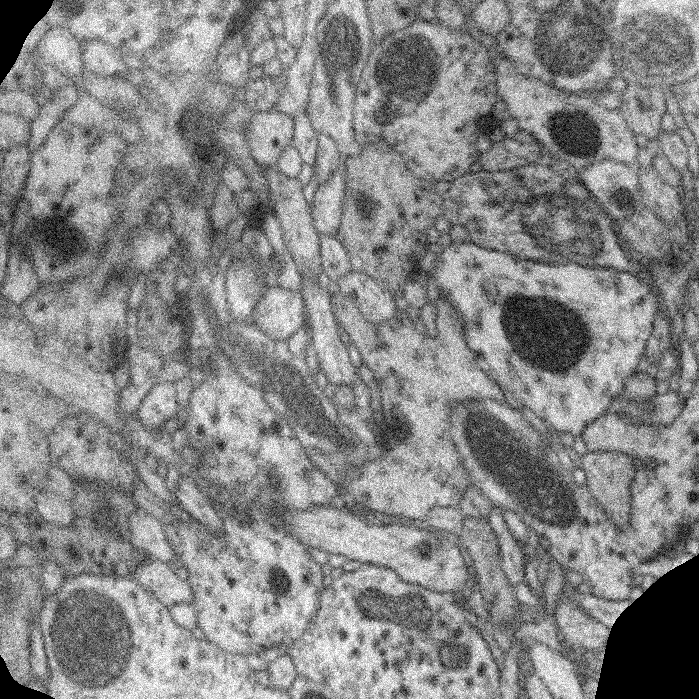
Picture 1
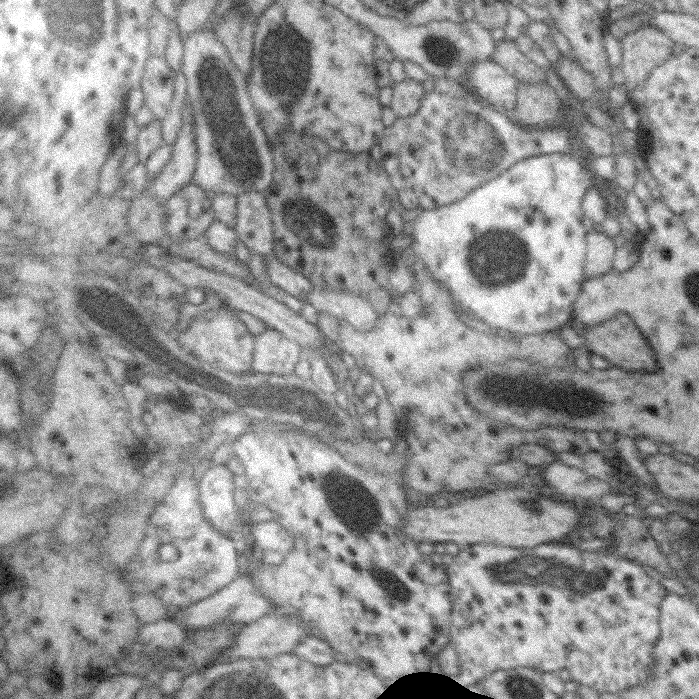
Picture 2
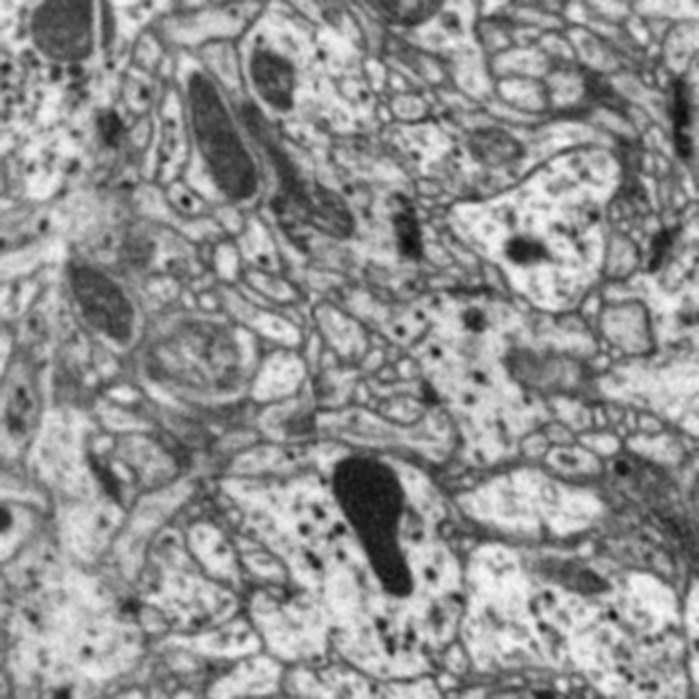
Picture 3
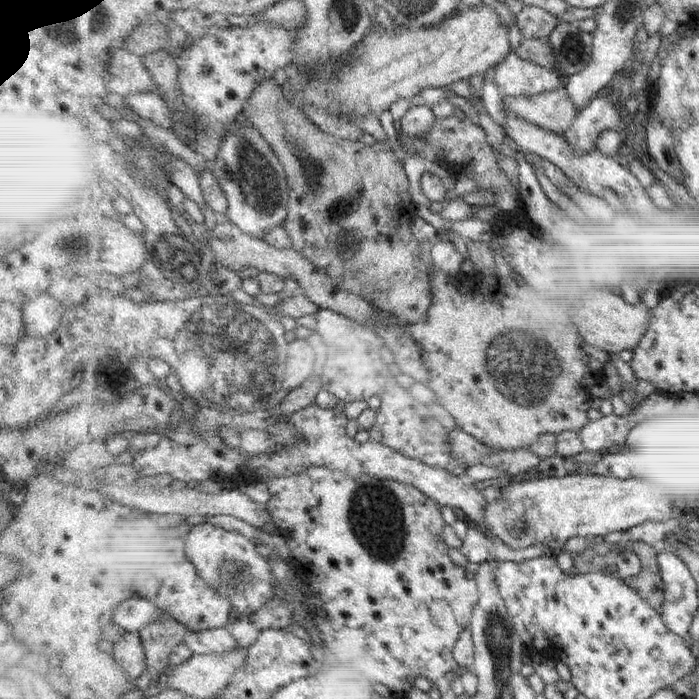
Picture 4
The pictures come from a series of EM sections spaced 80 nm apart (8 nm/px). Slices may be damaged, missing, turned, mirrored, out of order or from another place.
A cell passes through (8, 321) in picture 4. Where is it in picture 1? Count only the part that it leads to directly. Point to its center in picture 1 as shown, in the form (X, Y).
(0, 130)

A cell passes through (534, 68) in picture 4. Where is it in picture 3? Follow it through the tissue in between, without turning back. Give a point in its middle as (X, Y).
(528, 94)

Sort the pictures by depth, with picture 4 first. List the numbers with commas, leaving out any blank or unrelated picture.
4, 3, 2, 1

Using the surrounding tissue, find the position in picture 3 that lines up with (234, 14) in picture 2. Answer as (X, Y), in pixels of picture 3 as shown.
(218, 22)

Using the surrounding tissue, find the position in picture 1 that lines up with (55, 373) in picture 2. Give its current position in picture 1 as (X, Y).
(97, 237)

